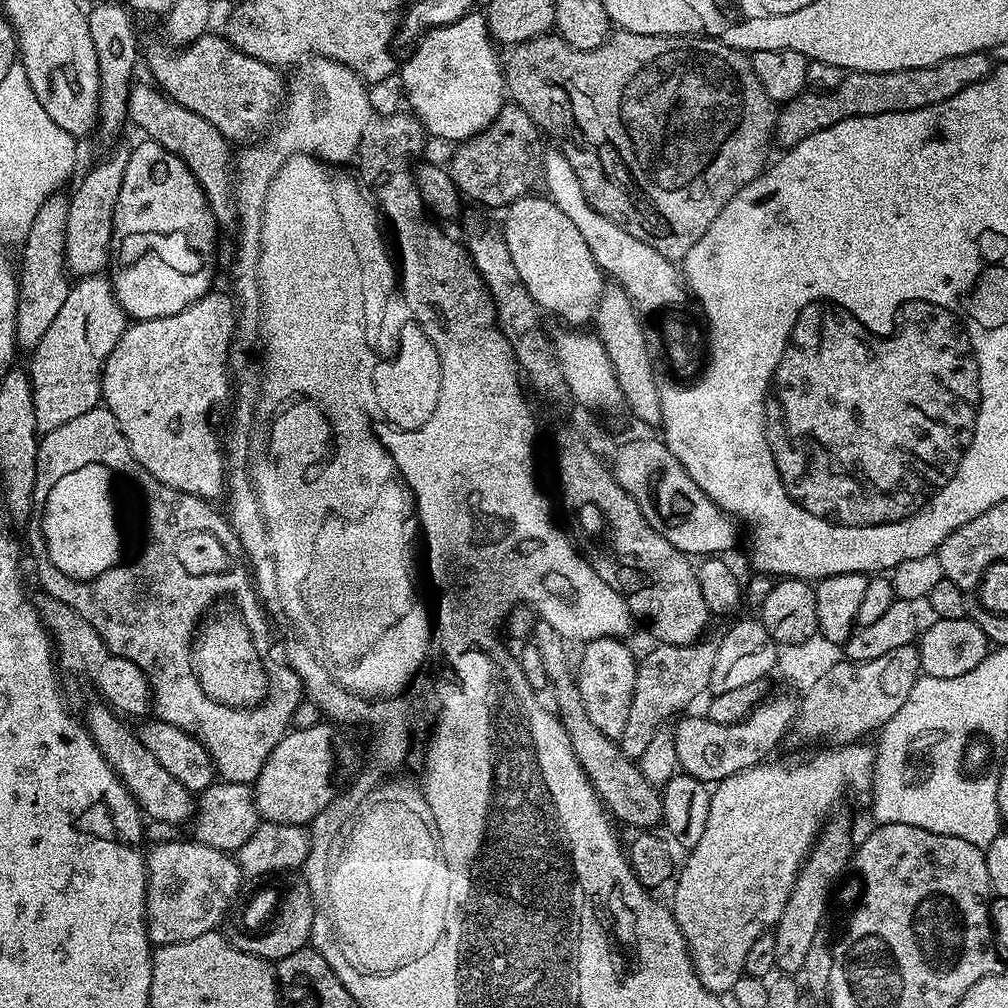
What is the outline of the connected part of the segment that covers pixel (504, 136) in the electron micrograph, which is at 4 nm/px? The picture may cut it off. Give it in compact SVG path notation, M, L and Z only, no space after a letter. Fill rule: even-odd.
M505 103L504 107L500 109L500 115L496 117L490 127L468 140L461 141L455 147L457 150L452 162L448 164L452 181L465 199L470 198L486 206L508 207L518 197L529 195L533 191L532 186L541 181L544 146L541 146L540 140L542 141L542 133L533 119L516 104Z

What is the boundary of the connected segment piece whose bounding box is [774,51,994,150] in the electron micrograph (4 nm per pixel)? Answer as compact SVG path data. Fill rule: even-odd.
M987 51L971 52L954 58L946 58L934 66L925 68L906 68L902 72L850 72L845 75L842 86L834 86L834 90L821 92L806 90L802 95L788 101L776 113L775 143L781 144L781 149L793 148L802 138L810 138L810 134L818 134L818 130L826 130L826 126L834 126L834 122L842 122L855 116L873 116L887 112L909 112L926 106L934 106L954 98L954 94L962 94L966 86L974 86L979 80L985 80L994 71L994 60Z

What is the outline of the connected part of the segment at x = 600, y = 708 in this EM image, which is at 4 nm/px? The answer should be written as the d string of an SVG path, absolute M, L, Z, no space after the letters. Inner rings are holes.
M606 636L589 640L583 645L584 653L578 660L578 683L586 714L602 734L619 738L626 727L626 714L630 710L630 698L634 698L634 678L636 677L637 657L632 657L623 639Z

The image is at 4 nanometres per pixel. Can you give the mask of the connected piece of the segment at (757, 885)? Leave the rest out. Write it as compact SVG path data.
M855 742L817 748L820 748L817 752L800 756L797 760L773 759L755 764L753 768L719 781L711 789L706 830L702 830L702 838L698 838L696 845L687 853L688 861L675 877L676 889L670 899L672 917L688 943L688 953L698 974L698 982L702 982L708 992L731 993L734 982L738 982L744 972L750 946L754 946L756 939L764 932L775 929L804 857L844 792L867 793L872 787L876 753L871 743Z

